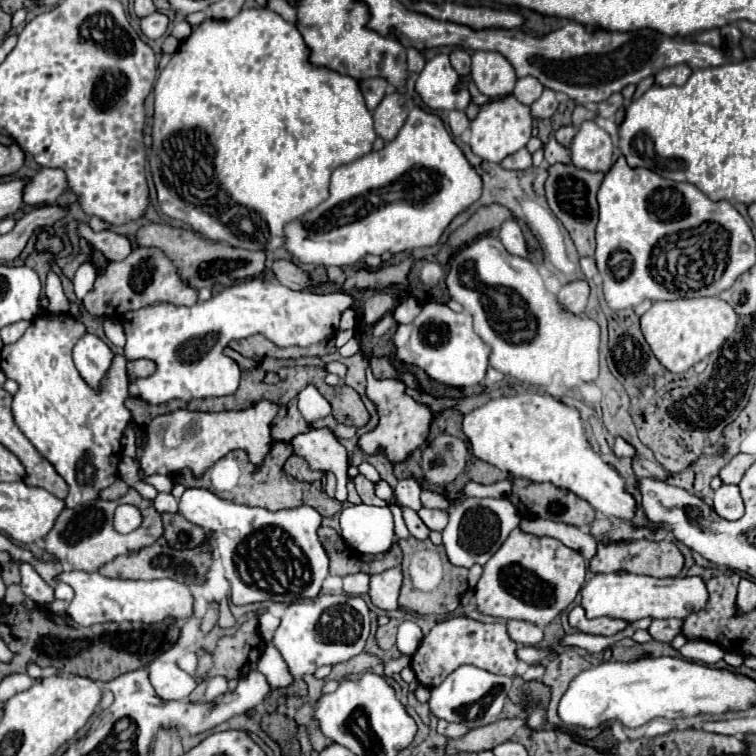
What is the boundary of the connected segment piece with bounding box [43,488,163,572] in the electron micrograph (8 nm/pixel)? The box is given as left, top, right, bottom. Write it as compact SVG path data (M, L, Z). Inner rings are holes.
M129 488L129 492L119 500L111 500L111 502L93 500L93 502L85 502L77 508L65 508L57 516L51 532L43 538L43 544L45 544L45 552L51 554L65 572L71 572L71 570L97 572L101 564L111 562L113 558L127 554L129 550L141 550L145 546L151 546L159 536L163 536L161 514L153 508L151 500L145 500L135 488ZM119 504L133 504L135 508L139 508L139 512L143 516L141 526L137 530L133 530L131 534L117 534L113 530L113 512Z

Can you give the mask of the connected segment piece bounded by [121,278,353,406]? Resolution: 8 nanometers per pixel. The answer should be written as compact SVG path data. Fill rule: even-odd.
M245 280L241 284L225 288L221 294L213 296L207 302L197 302L193 306L173 306L169 302L159 302L139 310L129 310L121 316L121 324L127 336L125 356L127 360L153 360L157 364L155 372L147 378L129 380L129 396L141 398L147 404L165 404L169 400L193 400L193 398L213 398L213 396L231 396L239 388L241 370L237 363L223 354L223 348L233 338L247 338L253 334L263 334L271 338L277 346L313 346L325 338L331 338L339 328L341 314L353 304L353 298L341 292L335 294L309 294L295 292L279 282L271 280ZM231 324L265 324L265 330L231 330Z

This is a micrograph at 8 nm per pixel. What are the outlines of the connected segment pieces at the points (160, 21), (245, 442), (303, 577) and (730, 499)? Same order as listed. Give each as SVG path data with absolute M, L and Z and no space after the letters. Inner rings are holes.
M153 12L145 18L141 18L141 32L147 36L147 38L161 38L167 30L167 16L159 14L159 12Z
M259 402L249 410L239 412L189 412L175 410L171 414L163 414L151 420L145 428L147 444L141 454L141 468L147 476L151 474L173 474L189 468L195 476L203 476L219 458L229 454L229 450L245 450L249 454L251 464L259 468L267 454L273 448L271 438L271 422L277 416L279 406L275 402ZM175 438L175 440L173 440Z
M187 488L179 500L179 512L189 522L211 532L225 568L225 578L231 584L233 604L263 600L291 604L295 598L315 598L329 574L329 556L317 536L323 516L311 506L303 504L271 512L221 500L203 488Z
M723 484L719 490L715 490L713 504L715 512L725 520L739 520L743 516L743 500L739 494L739 486Z

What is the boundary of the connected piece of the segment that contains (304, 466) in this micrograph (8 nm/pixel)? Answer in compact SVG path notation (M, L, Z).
M291 456L285 462L285 472L289 472L293 478L297 478L301 482L315 482L315 480L321 480L323 478L323 472L311 470L309 464L301 456Z

